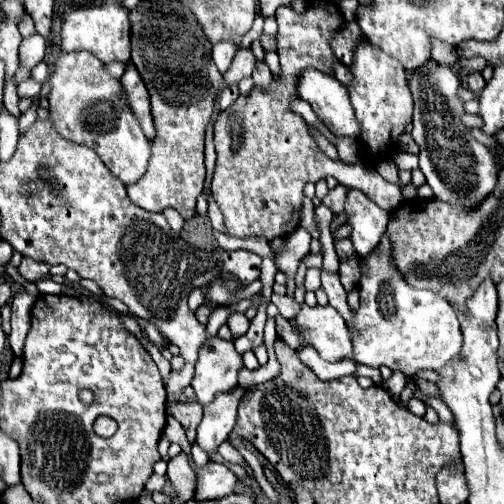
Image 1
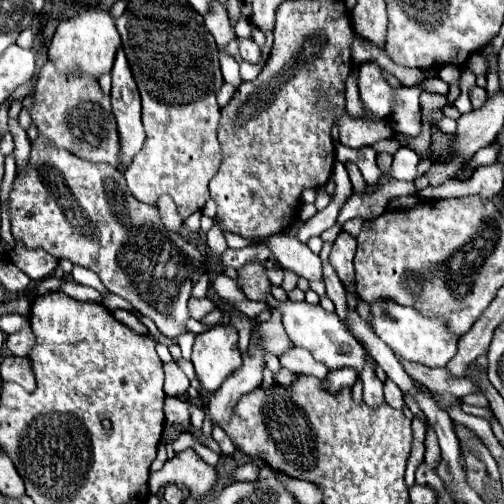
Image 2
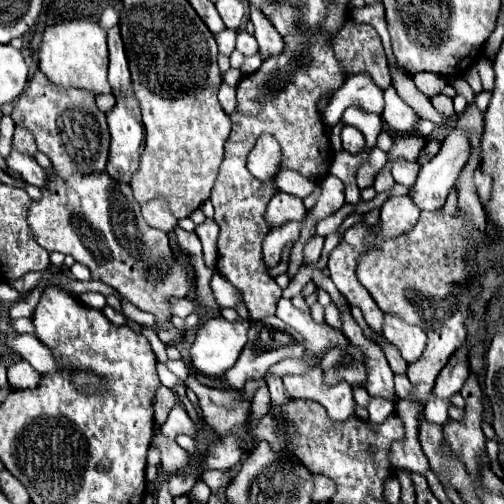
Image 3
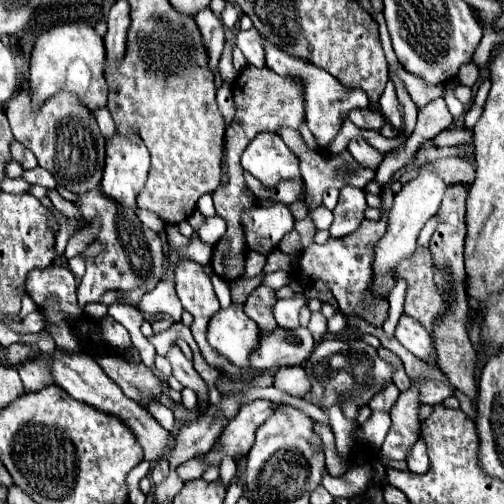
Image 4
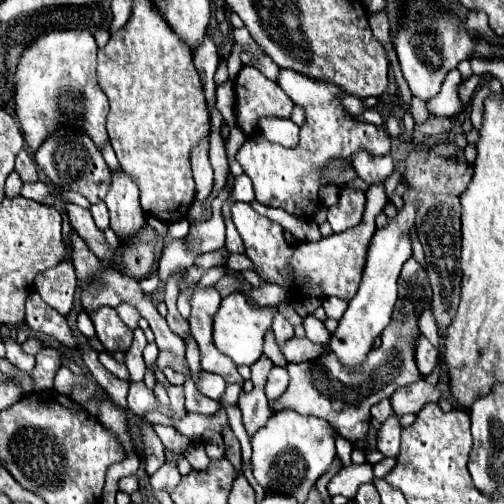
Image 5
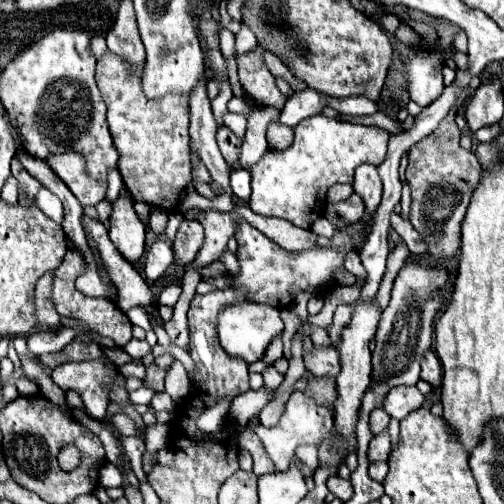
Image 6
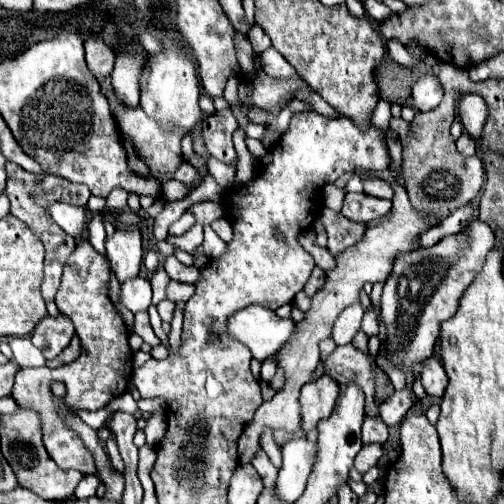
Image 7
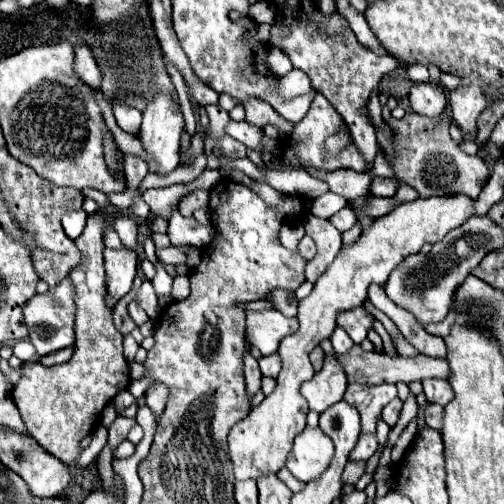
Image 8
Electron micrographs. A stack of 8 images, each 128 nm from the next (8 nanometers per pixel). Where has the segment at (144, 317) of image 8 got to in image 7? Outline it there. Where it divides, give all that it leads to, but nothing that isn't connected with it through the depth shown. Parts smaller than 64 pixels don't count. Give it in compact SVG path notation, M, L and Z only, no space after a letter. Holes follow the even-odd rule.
M136 278L120 286L120 300L132 314L148 310L150 298L152 298L152 288L150 282L144 278Z

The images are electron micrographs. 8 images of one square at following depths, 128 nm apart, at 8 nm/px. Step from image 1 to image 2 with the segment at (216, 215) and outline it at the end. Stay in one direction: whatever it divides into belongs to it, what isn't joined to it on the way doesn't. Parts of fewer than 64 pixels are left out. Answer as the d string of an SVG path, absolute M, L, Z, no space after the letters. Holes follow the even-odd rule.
M216 216L214 217L214 223L221 230L229 248L240 249L240 248L249 246L251 244L257 244L257 242L254 242L252 240L248 240L248 239L242 238L241 236L226 232L222 228L222 225L220 224L220 221L218 220L218 218L216 218ZM276 234L276 236L270 236L262 242L268 244L268 248L274 252L278 262L282 264L282 268L292 270L306 280L322 280L320 258L300 240Z

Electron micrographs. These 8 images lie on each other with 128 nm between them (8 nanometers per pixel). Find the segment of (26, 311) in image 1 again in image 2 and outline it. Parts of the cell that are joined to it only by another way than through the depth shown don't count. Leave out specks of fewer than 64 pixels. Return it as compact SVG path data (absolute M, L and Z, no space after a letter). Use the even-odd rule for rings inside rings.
M24 326L20 332L10 334L8 340L6 340L8 350L10 350L14 356L22 356L22 358L30 354L30 350L32 350L34 344L36 344L36 336L34 336L34 332L30 330L30 326Z

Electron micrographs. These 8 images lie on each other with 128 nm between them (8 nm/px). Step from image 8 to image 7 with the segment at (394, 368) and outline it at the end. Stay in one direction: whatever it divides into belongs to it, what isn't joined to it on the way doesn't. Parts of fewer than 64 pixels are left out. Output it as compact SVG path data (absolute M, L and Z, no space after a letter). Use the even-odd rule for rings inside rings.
M346 344L346 346L338 346L326 358L324 374L332 376L338 384L358 384L365 394L365 415L376 417L379 416L379 407L372 402L374 388L376 388L376 376L378 376L376 370L378 366L374 366L364 352L360 352L352 344Z

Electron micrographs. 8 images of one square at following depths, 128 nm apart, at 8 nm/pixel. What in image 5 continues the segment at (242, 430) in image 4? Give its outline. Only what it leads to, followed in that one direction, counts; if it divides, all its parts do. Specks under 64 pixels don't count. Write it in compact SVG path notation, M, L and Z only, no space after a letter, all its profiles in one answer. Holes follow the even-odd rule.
M412 294L406 296L400 312L392 316L390 324L382 332L380 348L370 350L368 358L364 360L364 366L356 368L356 372L348 372L346 368L342 368L342 364L336 362L332 352L324 354L320 360L290 364L290 386L278 400L272 400L270 406L276 410L292 408L300 414L312 414L316 418L324 418L342 438L346 438L352 444L364 438L368 432L370 408L380 400L390 398L398 388L408 386L422 378L414 360L416 338L418 338L416 302L418 300Z

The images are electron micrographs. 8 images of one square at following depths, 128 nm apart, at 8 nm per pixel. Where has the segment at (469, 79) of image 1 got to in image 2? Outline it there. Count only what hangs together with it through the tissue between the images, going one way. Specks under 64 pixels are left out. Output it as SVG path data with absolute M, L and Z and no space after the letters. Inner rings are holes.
M474 86L474 88L470 90L470 102L472 102L472 108L474 108L474 110L482 108L484 102L486 102L486 90Z

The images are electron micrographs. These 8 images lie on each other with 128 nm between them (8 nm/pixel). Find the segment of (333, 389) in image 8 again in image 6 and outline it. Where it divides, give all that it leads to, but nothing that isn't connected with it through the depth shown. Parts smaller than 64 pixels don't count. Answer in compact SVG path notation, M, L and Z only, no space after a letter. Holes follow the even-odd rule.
M304 390L304 392L292 392L292 396L288 398L288 404L286 404L286 412L274 428L258 426L258 428L254 428L254 432L262 440L276 470L284 472L284 470L288 470L290 462L294 460L294 450L300 444L316 444L318 446L322 440L332 436L332 424L334 424L334 418L332 418L330 408L326 404L318 404L312 396L312 392Z

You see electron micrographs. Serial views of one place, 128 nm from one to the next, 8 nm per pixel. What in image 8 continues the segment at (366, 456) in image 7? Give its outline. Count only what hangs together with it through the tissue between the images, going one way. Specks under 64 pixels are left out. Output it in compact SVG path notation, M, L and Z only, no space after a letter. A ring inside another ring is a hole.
M346 464L344 466L344 474L342 474L342 482L344 484L354 484L354 482L358 482L360 480L360 476L364 474L364 466L366 464Z

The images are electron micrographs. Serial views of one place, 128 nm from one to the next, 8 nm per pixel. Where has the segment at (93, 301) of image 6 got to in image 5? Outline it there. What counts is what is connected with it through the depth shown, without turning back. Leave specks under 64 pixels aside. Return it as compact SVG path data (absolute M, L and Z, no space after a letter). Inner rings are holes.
M64 260L58 266L40 272L34 280L34 290L48 306L60 314L68 314L72 310L76 294L76 274L72 262ZM102 306L90 312L89 316L94 324L96 336L104 348L110 352L120 350L126 352L132 344L132 330L120 320L118 312L109 306Z

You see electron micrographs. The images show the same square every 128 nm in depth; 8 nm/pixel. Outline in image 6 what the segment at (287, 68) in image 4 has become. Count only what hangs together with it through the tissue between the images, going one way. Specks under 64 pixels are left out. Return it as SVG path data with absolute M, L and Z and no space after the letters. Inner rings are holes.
M317 114L304 119L294 126L294 142L286 150L268 150L258 164L248 168L252 172L252 196L248 206L260 216L278 216L292 222L298 228L310 228L318 216L322 216L322 208L326 208L326 190L336 182L352 182L354 170L360 164L382 164L386 158L390 134L378 126L362 126L362 124L348 124L335 118L328 118Z

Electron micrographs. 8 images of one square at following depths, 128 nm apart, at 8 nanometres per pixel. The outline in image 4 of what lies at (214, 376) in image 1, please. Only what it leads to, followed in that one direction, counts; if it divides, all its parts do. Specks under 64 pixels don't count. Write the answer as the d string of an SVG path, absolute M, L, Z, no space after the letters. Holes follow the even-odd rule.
M234 302L226 310L214 314L208 326L210 346L238 368L248 366L248 356L258 346L260 334L258 324L244 314L242 304Z

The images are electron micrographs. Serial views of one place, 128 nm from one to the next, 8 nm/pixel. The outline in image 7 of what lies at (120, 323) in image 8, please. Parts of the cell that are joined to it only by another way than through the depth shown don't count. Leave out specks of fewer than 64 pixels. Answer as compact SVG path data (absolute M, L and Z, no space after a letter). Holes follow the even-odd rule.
M138 312L136 318L134 318L134 332L144 340L148 342L150 346L158 346L160 344L160 338L154 334L152 326L150 326L150 320L148 320L148 312Z

